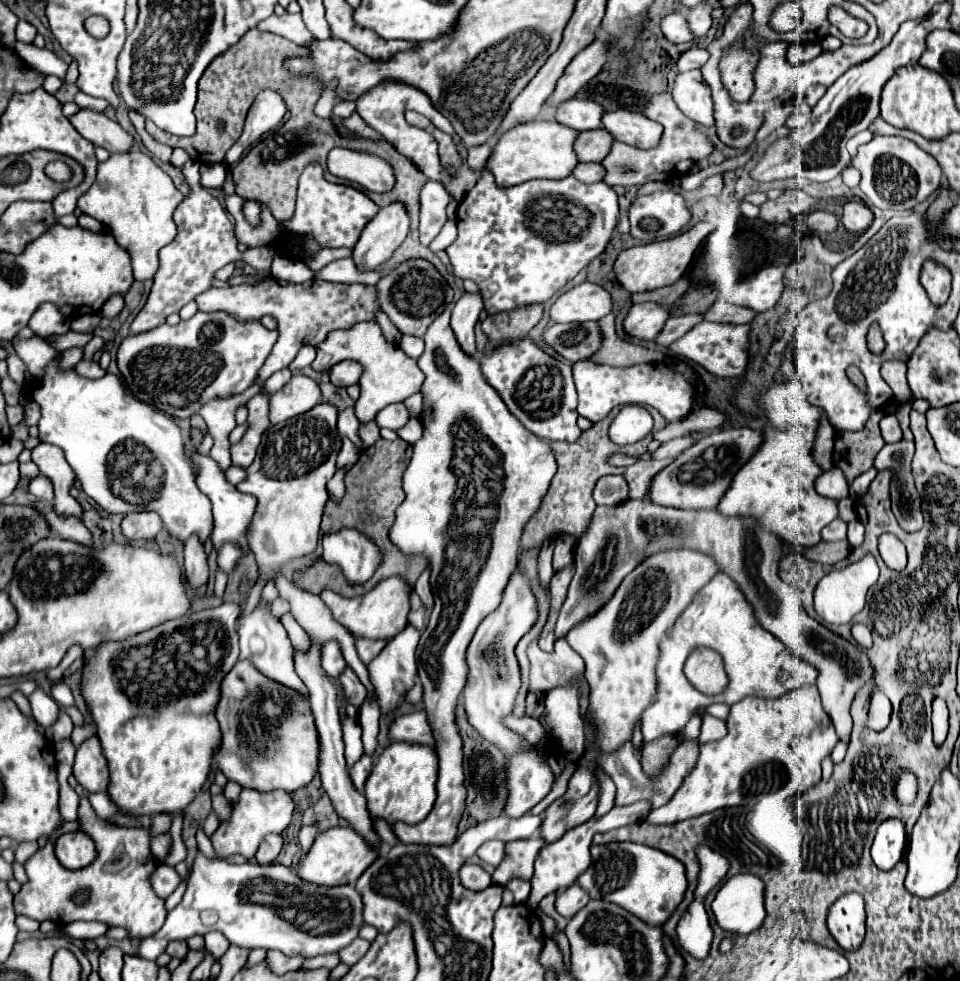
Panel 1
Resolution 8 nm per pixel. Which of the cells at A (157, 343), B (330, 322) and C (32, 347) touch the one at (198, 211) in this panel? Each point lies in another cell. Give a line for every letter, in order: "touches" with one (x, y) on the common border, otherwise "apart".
A: touches (147, 330)
B: touches (203, 292)
C: apart

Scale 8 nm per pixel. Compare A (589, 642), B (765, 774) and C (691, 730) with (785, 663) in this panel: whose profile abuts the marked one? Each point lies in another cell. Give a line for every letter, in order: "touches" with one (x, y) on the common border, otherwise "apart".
A: touches (660, 645)
B: touches (774, 697)
C: touches (685, 724)

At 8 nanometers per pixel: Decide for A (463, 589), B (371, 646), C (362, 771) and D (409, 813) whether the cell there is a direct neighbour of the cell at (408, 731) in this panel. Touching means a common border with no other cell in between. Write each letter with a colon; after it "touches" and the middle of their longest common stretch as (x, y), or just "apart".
A: touches (430, 726)
B: apart
C: apart
D: touches (413, 743)

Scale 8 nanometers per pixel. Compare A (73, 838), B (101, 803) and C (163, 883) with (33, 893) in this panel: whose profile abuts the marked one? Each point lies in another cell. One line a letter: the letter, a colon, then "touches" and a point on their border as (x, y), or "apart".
A: touches (80, 867)
B: touches (93, 809)
C: touches (151, 884)

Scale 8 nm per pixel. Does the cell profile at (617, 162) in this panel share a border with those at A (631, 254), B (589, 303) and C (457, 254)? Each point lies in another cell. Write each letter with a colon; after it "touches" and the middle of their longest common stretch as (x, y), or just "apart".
A: apart
B: apart
C: touches (607, 184)

